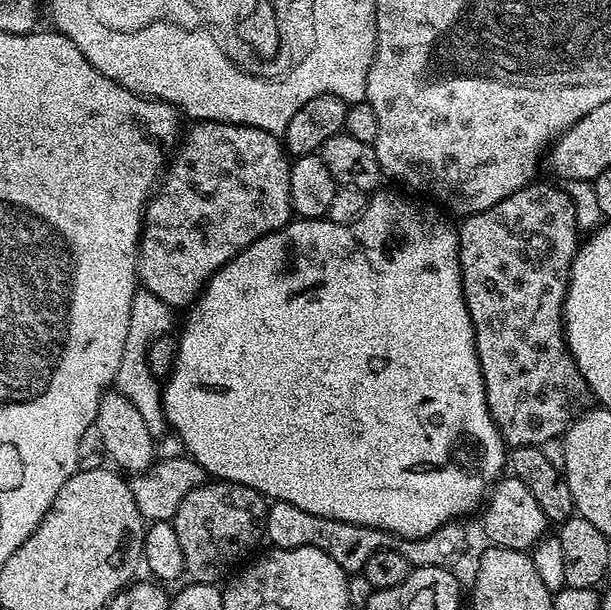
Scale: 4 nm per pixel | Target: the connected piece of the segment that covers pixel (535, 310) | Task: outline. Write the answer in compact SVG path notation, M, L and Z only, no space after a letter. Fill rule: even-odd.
M537 181L535 184L523 186L518 192L511 194L506 200L494 204L486 212L467 215L464 222L458 226L458 237L460 239L460 279L464 285L464 299L466 308L470 312L470 320L474 328L474 340L476 341L476 355L480 361L480 371L484 381L486 392L486 404L496 427L500 429L500 435L509 447L513 446L539 446L551 438L559 439L564 431L589 409L593 401L592 389L586 384L578 364L572 359L568 351L568 339L564 337L564 297L568 291L568 277L572 271L572 262L576 258L578 249L578 229L575 220L574 201L571 200L567 191L559 185L547 186L546 183Z

